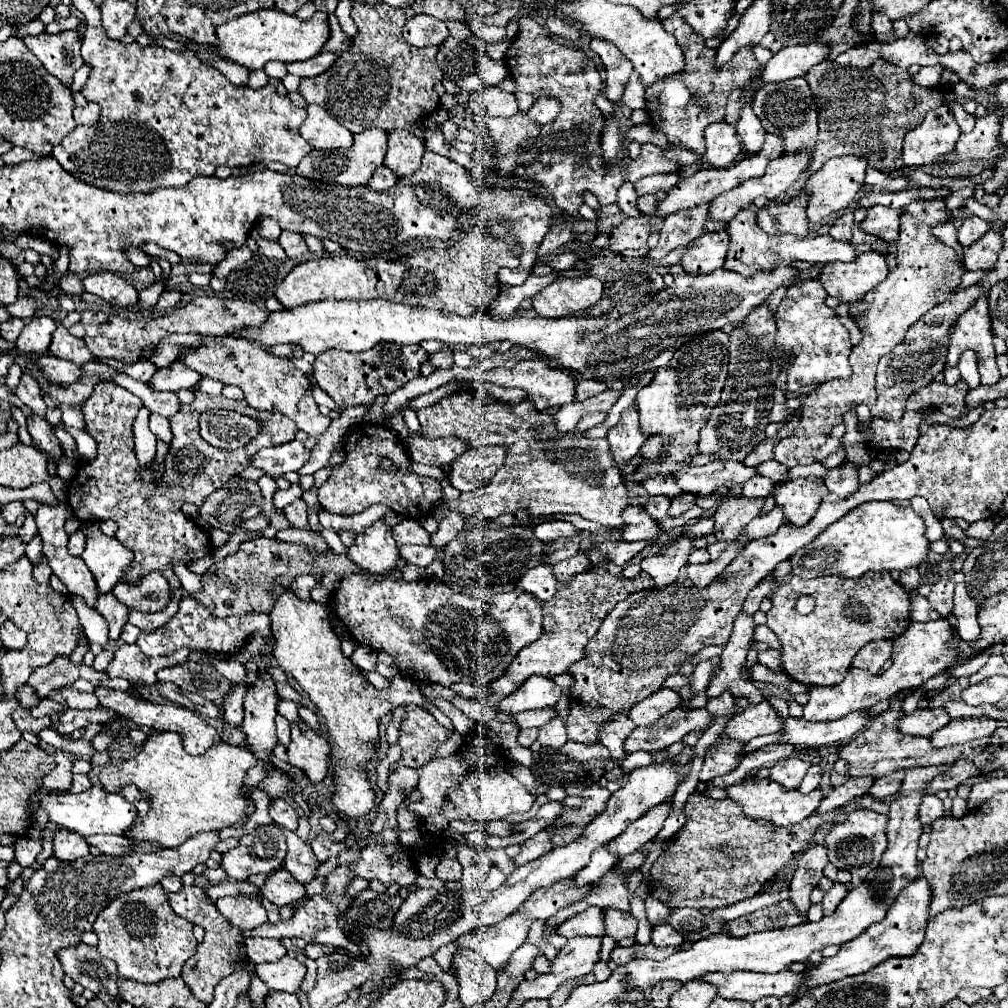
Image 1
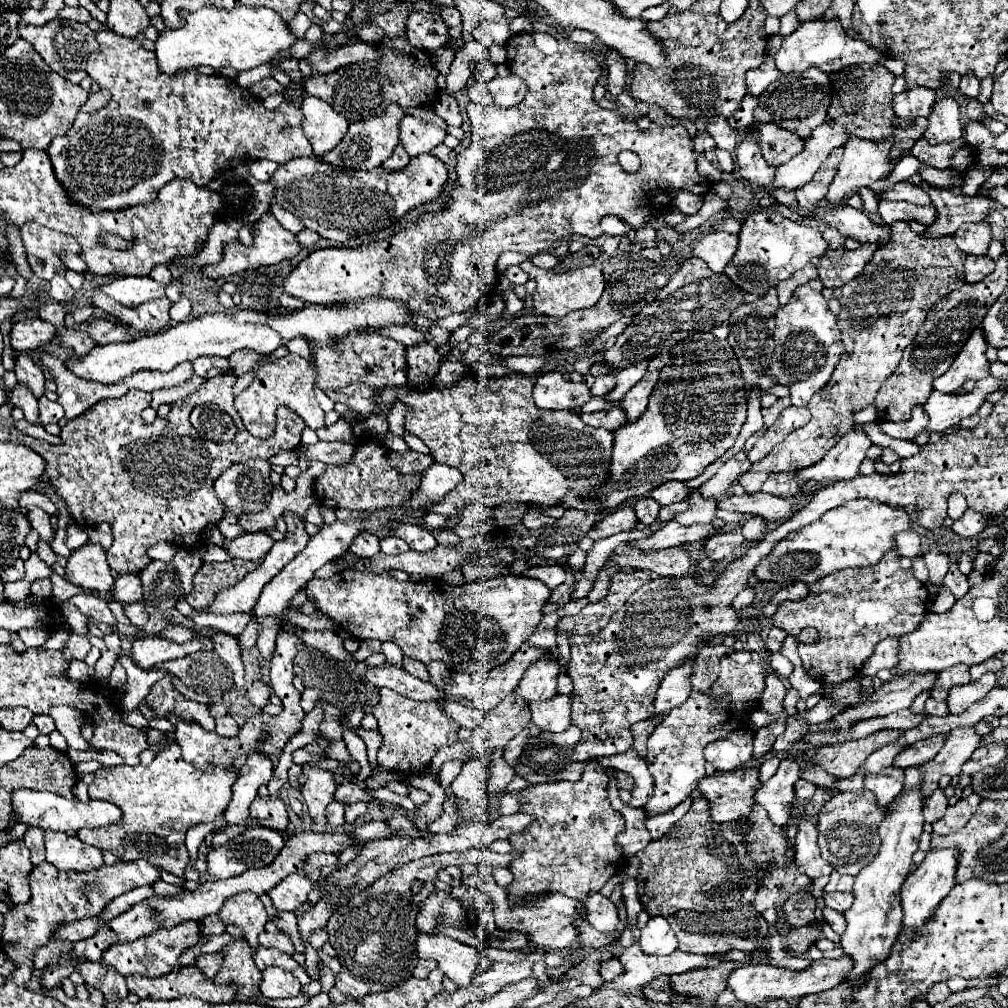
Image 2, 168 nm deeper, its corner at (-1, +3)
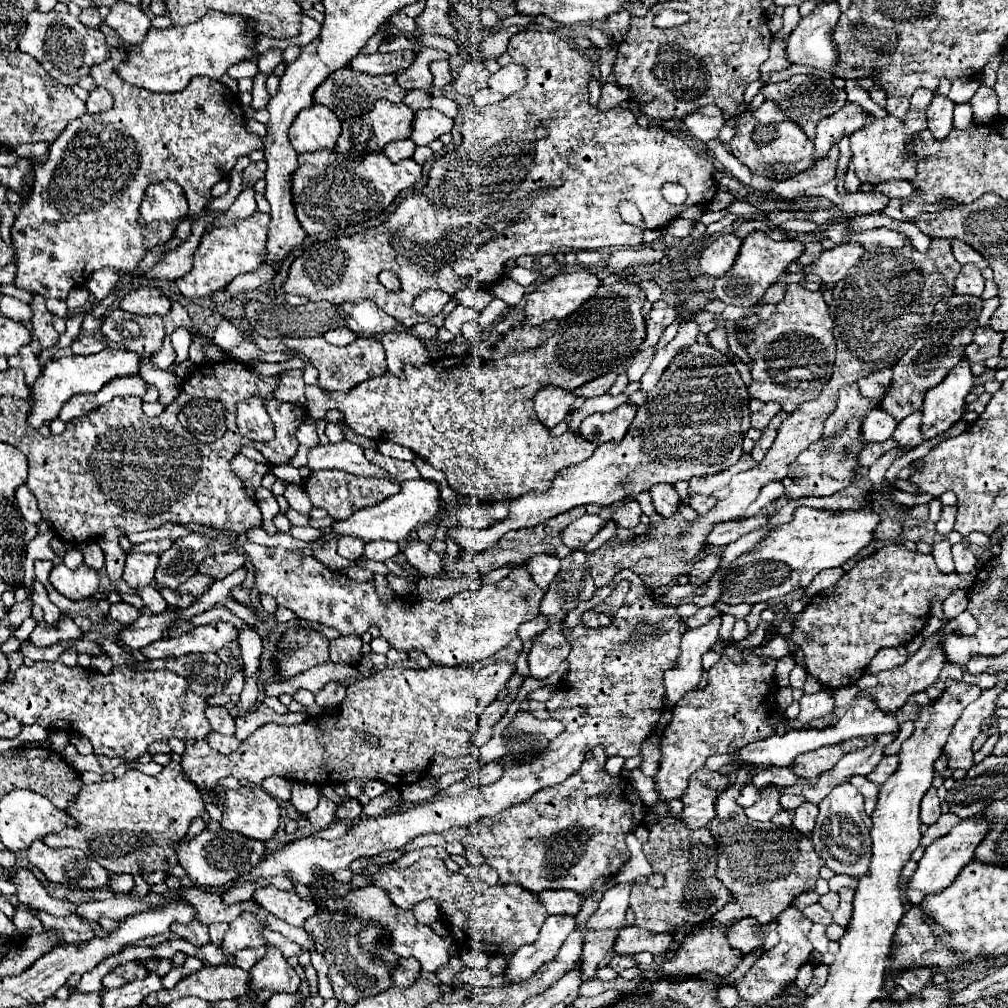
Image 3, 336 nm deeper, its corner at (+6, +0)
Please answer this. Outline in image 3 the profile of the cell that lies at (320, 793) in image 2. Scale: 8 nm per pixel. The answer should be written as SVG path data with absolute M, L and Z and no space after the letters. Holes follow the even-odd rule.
M320 796L318 806L306 816L316 828L328 828L336 820L336 804L332 800L328 800L326 796Z

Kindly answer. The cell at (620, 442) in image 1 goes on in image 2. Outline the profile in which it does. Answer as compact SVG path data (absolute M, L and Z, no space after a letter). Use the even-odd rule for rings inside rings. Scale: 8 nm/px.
M647 373L633 389L629 389L625 399L621 399L619 405L629 415L629 423L637 421L643 415L643 411L647 409L647 399L649 399L657 379L659 379L659 373Z

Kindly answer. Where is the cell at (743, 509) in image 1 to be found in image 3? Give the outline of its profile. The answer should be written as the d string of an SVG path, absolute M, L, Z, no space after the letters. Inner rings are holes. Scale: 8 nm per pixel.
M706 554L702 556L698 562L694 562L688 578L690 578L690 584L692 586L702 586L702 584L708 584L708 580L712 578L712 574L718 570L720 566L720 556L716 554Z

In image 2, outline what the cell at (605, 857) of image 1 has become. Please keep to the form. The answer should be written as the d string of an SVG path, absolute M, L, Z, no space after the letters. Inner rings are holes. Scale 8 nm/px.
M609 791L609 799L611 805L625 817L625 831L621 831L621 835L617 835L617 843L623 849L623 855L631 857L635 853L639 853L641 849L647 847L647 843L651 841L651 835L645 827L645 813L643 809L633 809L629 805L625 805L619 795L615 791Z

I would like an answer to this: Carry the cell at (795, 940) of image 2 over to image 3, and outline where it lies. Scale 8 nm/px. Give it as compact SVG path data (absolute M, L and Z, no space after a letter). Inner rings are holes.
M790 906L780 914L776 924L778 924L776 930L780 934L780 942L772 950L762 952L762 956L752 964L752 968L746 972L744 978L732 982L732 986L738 990L742 1000L746 1000L750 1004L762 1004L762 1002L782 996L786 992L786 988L796 980L798 968L810 960L812 944L808 942L808 932L812 928L812 922L800 910Z

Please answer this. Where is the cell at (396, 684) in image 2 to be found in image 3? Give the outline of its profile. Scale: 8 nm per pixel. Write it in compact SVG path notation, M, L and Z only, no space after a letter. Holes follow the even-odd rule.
M332 660L320 664L320 666L314 666L294 678L288 678L284 682L274 682L274 684L268 684L264 688L264 696L282 696L282 694L288 694L288 696L294 696L298 690L310 690L312 694L316 694L318 690L324 688L324 684L328 684L330 680L354 680L356 678L356 668L354 666L348 666L348 664L336 664Z

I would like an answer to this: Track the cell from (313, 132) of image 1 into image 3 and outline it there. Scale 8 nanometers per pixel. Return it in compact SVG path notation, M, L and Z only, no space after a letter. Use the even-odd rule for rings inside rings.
M320 104L302 110L290 128L290 142L298 154L334 148L338 136L340 120L330 108Z

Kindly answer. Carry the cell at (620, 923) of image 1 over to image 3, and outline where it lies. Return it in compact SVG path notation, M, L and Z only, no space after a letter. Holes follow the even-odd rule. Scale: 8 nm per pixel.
M542 890L536 894L536 898L542 902L542 906L546 906L548 914L576 916L582 906L580 896L572 890Z

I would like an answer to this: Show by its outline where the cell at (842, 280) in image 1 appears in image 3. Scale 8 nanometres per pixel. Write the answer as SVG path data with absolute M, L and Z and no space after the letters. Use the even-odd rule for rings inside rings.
M858 242L840 244L832 250L824 250L820 258L808 266L802 268L804 274L818 274L822 282L836 284L846 276L846 272L858 262L858 258L864 254L864 248L858 246Z

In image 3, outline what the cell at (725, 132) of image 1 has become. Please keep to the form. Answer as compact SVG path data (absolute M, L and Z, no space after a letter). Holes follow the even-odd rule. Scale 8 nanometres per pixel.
M702 106L702 110L688 114L684 118L684 124L692 136L696 136L702 142L708 142L712 138L718 138L720 128L724 126L722 110L718 106Z

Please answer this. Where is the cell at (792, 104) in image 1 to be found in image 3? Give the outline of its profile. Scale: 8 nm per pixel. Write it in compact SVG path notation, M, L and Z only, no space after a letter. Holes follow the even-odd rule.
M808 74L794 76L794 78L790 78L788 82L766 84L766 86L762 88L762 92L764 92L764 98L766 98L766 100L776 102L788 118L796 120L796 122L802 126L802 130L808 134L810 140L814 140L818 120L822 120L822 118L834 114L836 110L840 110L840 108L846 104L846 92L834 88L832 80L824 80L824 78L808 76Z

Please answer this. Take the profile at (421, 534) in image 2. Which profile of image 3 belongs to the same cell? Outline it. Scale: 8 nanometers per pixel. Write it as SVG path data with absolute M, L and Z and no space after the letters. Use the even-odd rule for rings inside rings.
M414 540L404 548L404 554L408 556L408 564L412 564L420 572L420 576L432 578L432 576L444 574L444 566L442 566L440 556L436 556L428 544Z

